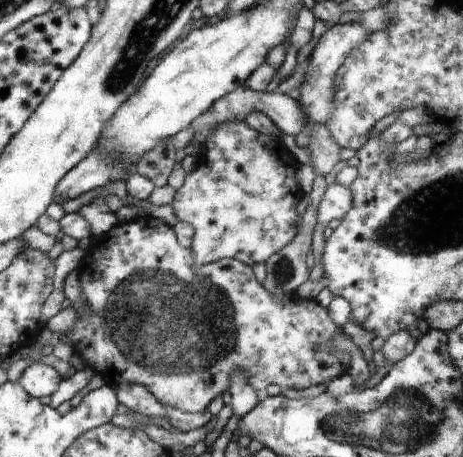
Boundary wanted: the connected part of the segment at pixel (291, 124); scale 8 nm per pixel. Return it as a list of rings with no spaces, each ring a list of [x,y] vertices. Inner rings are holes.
[[[237,86],[234,91],[226,93],[224,97],[220,97],[218,101],[214,101],[214,105],[209,108],[209,111],[216,115],[214,125],[222,125],[228,121],[245,121],[251,111],[260,111],[266,117],[272,120],[272,123],[283,131],[283,135],[296,137],[298,133],[304,131],[304,113],[302,113],[302,105],[287,94],[279,94],[274,92],[255,92],[250,88],[244,89],[242,86]]]

